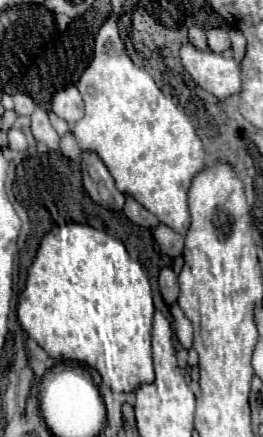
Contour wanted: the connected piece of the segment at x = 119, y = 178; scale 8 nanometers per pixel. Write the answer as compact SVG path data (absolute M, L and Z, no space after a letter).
M109 17L99 29L93 51L93 61L77 83L85 101L85 117L73 127L75 139L81 151L93 151L99 155L105 167L109 167L109 173L113 175L115 185L121 193L137 199L137 203L151 211L163 225L171 227L179 235L185 235L189 229L187 189L193 175L205 165L205 151L201 139L197 137L189 117L169 97L161 93L153 77L127 57L115 17Z

